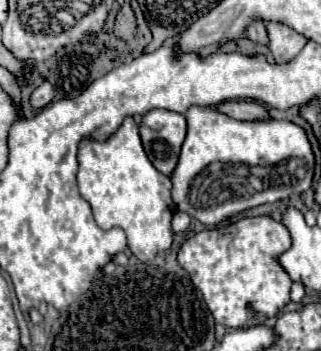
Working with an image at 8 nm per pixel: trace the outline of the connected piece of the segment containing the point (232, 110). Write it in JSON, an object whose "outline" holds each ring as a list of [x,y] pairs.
{"outline":[[[225,101],[225,103],[219,103],[217,109],[233,119],[239,119],[239,121],[267,121],[267,119],[271,119],[265,105],[261,105],[257,101]]]}

